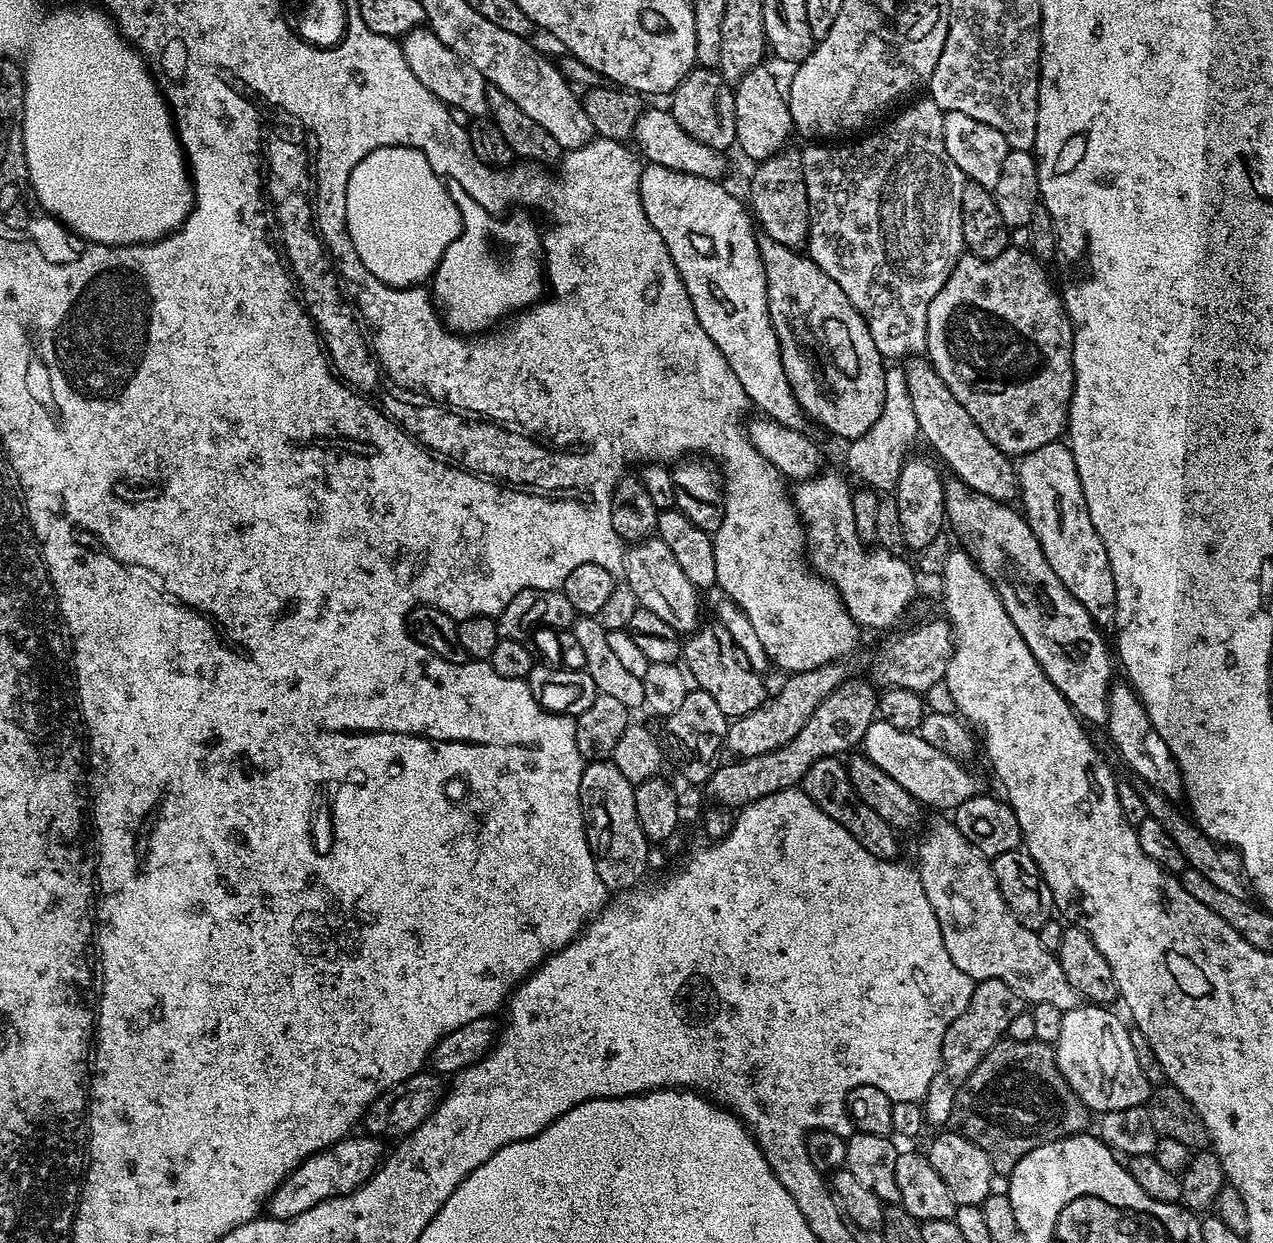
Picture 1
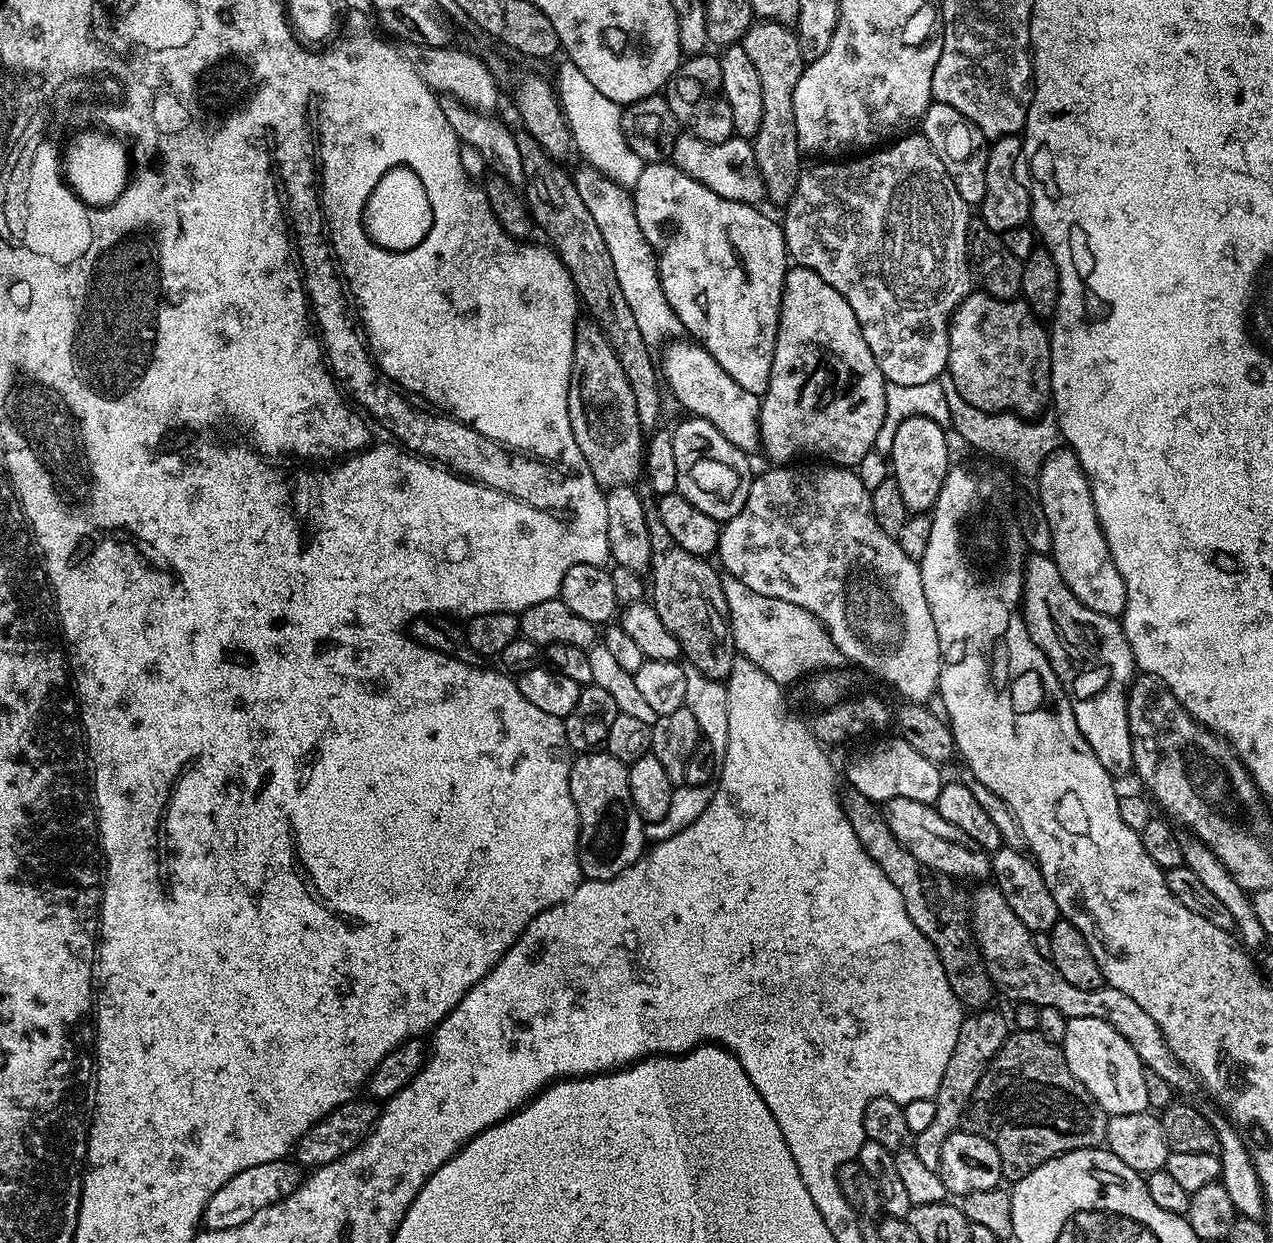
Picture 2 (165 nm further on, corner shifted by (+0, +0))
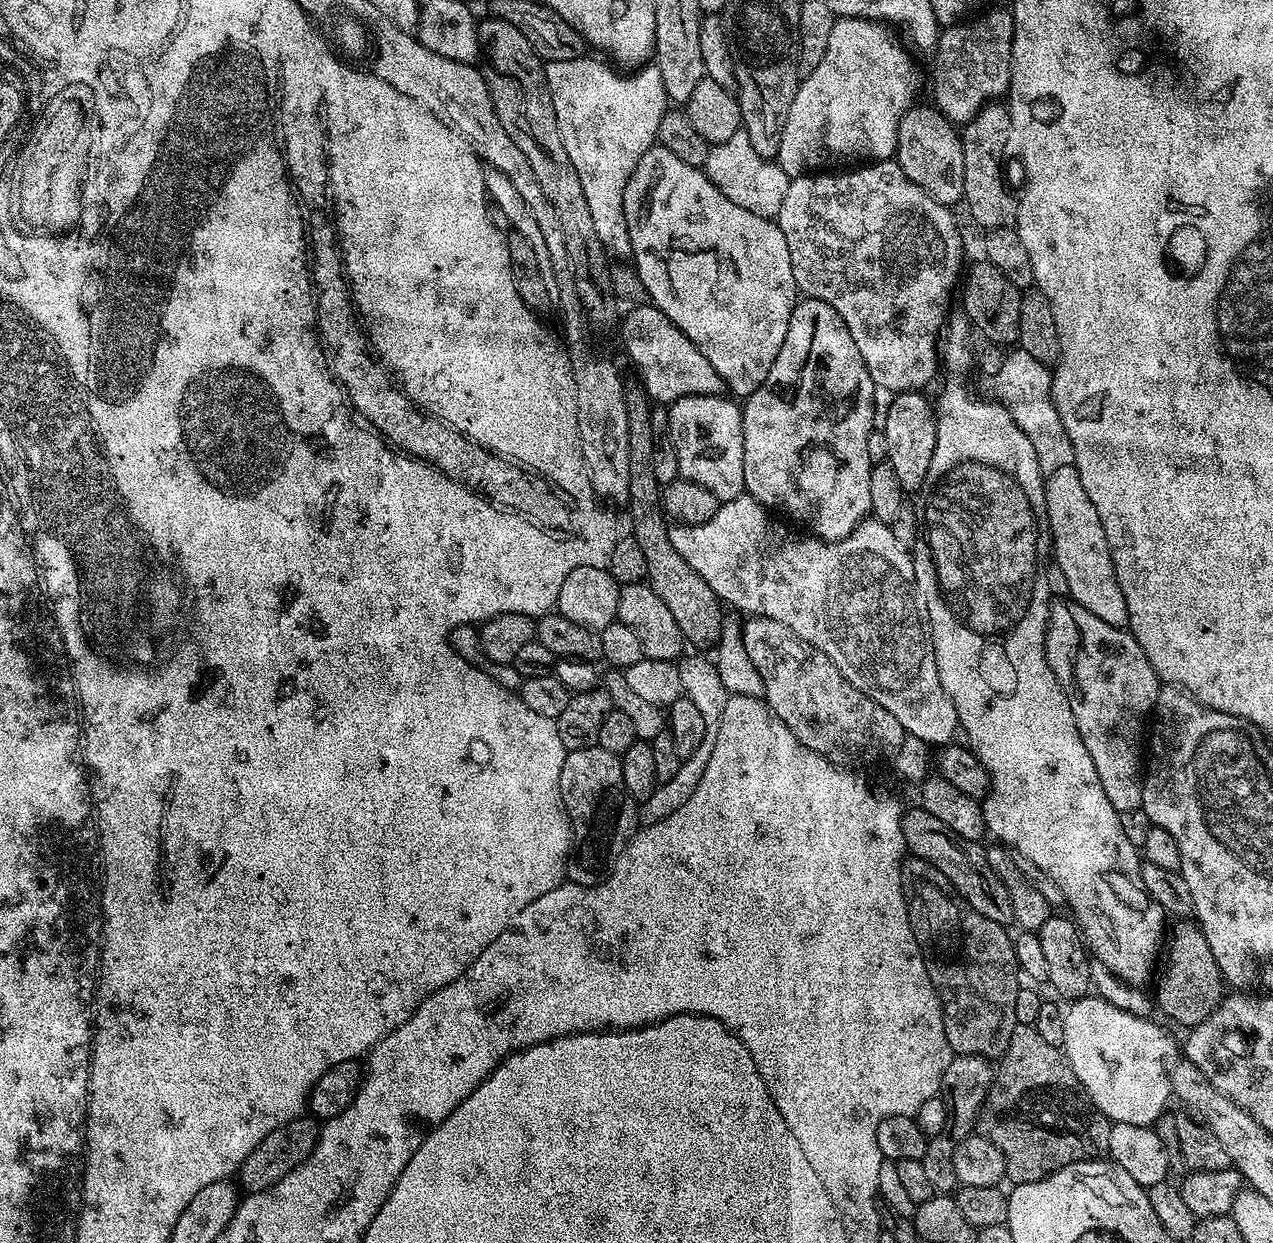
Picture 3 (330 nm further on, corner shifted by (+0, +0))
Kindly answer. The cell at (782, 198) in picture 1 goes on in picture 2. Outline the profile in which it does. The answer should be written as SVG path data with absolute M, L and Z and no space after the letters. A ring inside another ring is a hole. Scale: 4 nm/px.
M757 19L746 30L742 43L762 86L762 126L758 126L758 134L751 141L752 149L762 174L765 197L784 206L791 200L802 171L798 126L794 122L794 86L802 78L806 62L795 31L773 20Z

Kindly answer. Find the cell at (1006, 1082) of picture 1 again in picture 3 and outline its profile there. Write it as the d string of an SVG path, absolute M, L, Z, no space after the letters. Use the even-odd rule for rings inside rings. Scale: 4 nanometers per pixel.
M1017 1024L1004 1055L999 1057L992 1085L988 1088L978 1117L979 1135L994 1142L994 1146L1002 1150L1007 1179L1012 1179L1013 1185L1034 1182L1066 1167L1067 1164L1103 1157L1110 1146L1112 1126L1113 1121L1096 1108L1096 1103L1088 1097L1088 1091L1078 1082L1063 1051L1048 1045L1035 1026Z

